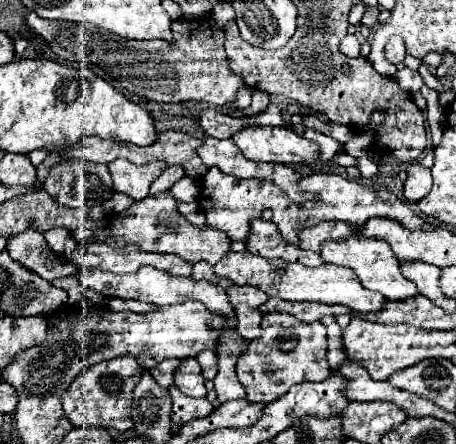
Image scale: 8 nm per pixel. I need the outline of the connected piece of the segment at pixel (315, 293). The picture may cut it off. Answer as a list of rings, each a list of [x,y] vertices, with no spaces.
[[[228,252],[216,266],[214,272],[218,276],[230,278],[234,284],[250,284],[264,290],[270,298],[282,300],[296,300],[296,302],[322,302],[322,304],[340,304],[350,308],[356,314],[378,314],[386,306],[386,298],[380,292],[372,292],[360,284],[354,270],[336,266],[336,264],[322,264],[320,268],[308,268],[302,264],[286,264],[282,274],[274,272],[270,262],[262,256],[250,252]]]

